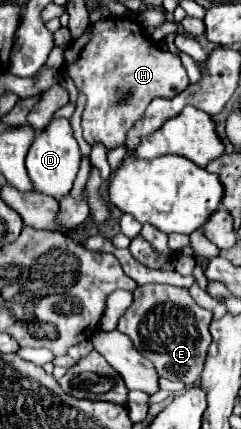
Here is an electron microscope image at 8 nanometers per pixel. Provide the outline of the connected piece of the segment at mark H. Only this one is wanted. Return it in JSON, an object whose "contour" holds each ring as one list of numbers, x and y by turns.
{"contour":[[109,17,107,21,99,21,95,25,89,25,83,37,75,39,69,49,65,51,65,71,73,79,73,83,79,87,79,91,85,93,87,105,83,111,83,137,87,143,103,143,107,149,115,145,123,145,123,137,127,129,143,115,143,109,151,103,155,97,175,97,189,85,187,71,181,63,181,59,169,51,163,51,157,43,153,43,139,21,135,19,121,19,121,17]]}

